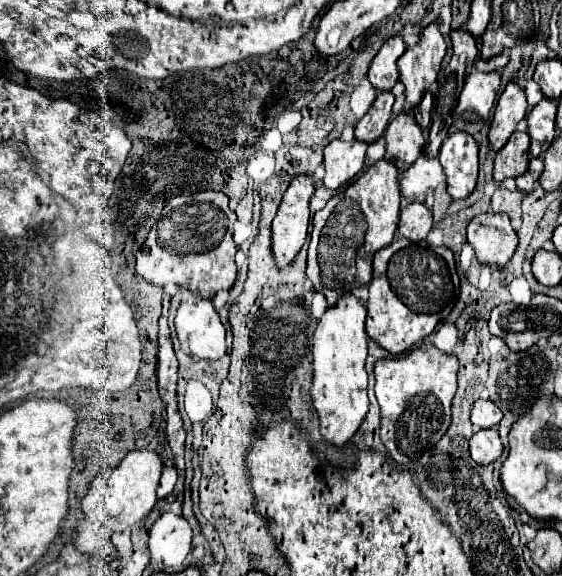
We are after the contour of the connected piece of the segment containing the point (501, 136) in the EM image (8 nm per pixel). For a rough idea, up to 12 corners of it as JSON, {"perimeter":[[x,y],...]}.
{"perimeter":[[510,81],[500,95],[492,127],[492,151],[504,147],[528,113],[526,93]]}

